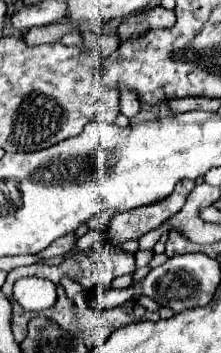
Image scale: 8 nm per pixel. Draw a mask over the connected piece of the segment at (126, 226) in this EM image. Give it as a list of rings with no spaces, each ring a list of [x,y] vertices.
[[[194,180],[178,182],[174,192],[168,198],[164,198],[164,202],[154,202],[148,206],[140,206],[136,210],[116,214],[106,228],[108,242],[118,244],[124,240],[136,240],[148,230],[158,228],[160,224],[164,224],[168,218],[172,218],[176,212],[184,208],[186,196],[192,192],[192,188]]]

